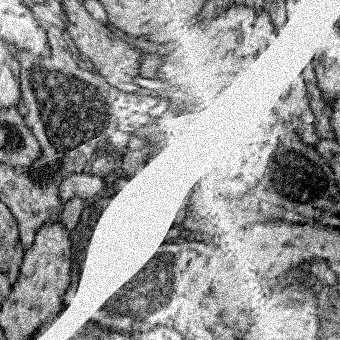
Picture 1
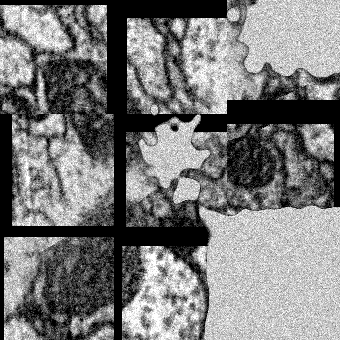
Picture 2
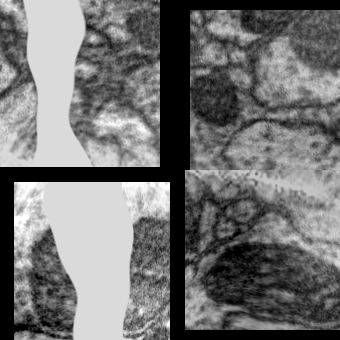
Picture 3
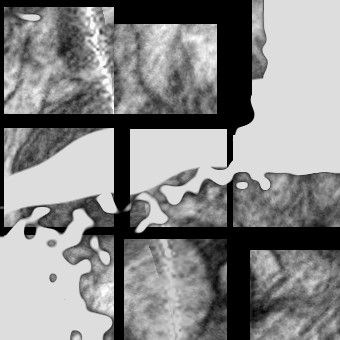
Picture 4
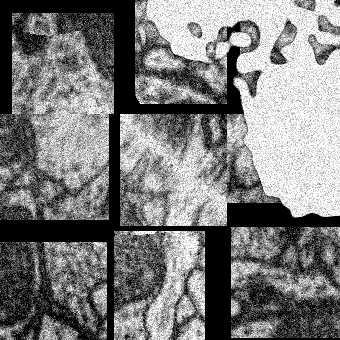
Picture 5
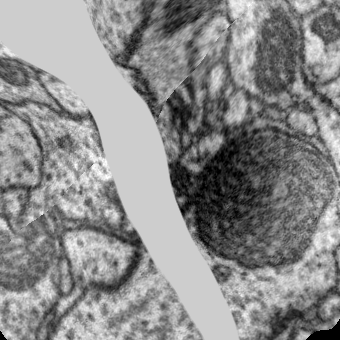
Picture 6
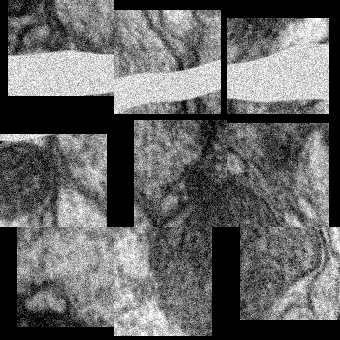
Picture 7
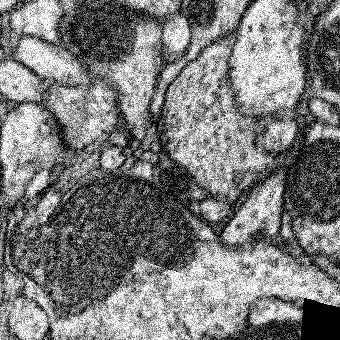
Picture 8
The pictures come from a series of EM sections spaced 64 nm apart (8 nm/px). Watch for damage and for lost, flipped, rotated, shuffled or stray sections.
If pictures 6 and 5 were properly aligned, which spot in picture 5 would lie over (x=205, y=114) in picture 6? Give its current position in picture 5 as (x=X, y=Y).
(x=321, y=252)

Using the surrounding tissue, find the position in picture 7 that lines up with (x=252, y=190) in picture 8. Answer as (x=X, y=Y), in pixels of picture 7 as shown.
(x=95, y=197)

